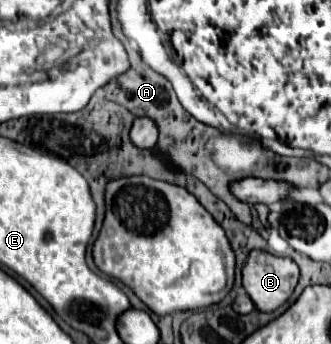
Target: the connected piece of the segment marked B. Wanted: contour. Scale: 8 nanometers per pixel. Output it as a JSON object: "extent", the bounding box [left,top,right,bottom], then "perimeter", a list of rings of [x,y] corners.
{"extent":[243,249,299,311],"perimeter":[[[253,249],[243,267],[243,287],[259,311],[275,311],[283,305],[299,279],[299,267],[289,257],[277,257]]]}

